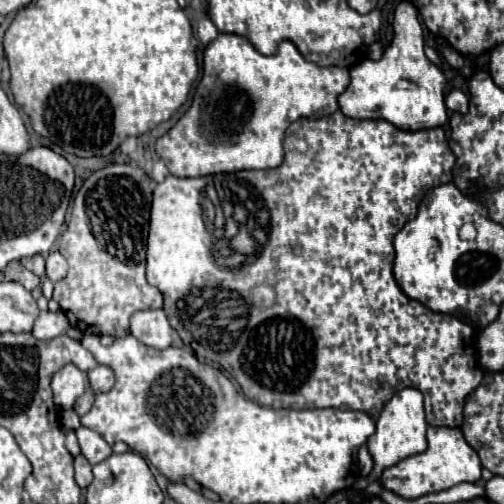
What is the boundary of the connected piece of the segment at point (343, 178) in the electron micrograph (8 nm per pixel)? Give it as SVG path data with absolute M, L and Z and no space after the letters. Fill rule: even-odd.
M340 111L322 117L322 119L298 119L286 129L286 139L284 139L284 163L276 169L264 170L242 170L235 174L240 181L246 181L258 189L258 193L264 199L264 205L268 207L268 225L272 225L272 241L264 243L260 253L252 263L246 263L238 269L226 269L216 263L216 259L208 259L208 241L206 241L206 227L200 215L200 187L204 187L204 177L198 179L180 179L174 175L168 175L162 183L156 185L154 189L154 199L152 199L152 211L150 211L150 233L146 243L146 279L150 285L158 287L160 293L164 295L164 311L168 315L170 325L174 331L180 335L184 345L192 349L200 359L204 361L214 361L218 363L226 373L230 373L238 385L242 387L244 395L260 405L266 407L294 407L294 409L320 409L320 407L338 407L346 411L364 411L372 417L382 409L386 401L386 391L400 389L400 387L416 387L424 395L426 403L426 421L428 425L434 427L460 427L462 425L462 407L464 407L464 397L472 393L482 377L484 369L480 367L478 361L478 351L476 351L476 339L474 339L474 329L462 321L458 321L452 315L440 315L424 307L422 303L416 303L414 299L408 299L398 283L394 281L392 275L392 261L394 261L394 247L392 239L400 227L412 215L416 215L416 207L420 205L420 199L424 193L440 183L450 183L452 181L452 167L456 157L452 155L452 149L446 141L444 129L424 129L424 131L404 131L394 127L388 121L358 121L358 119L348 119ZM256 285L270 285L276 291L276 303L268 309L260 307L250 307L246 323L242 323L242 329L232 329L228 327L230 315L228 315L228 295L244 295L244 299L250 299L250 291Z

